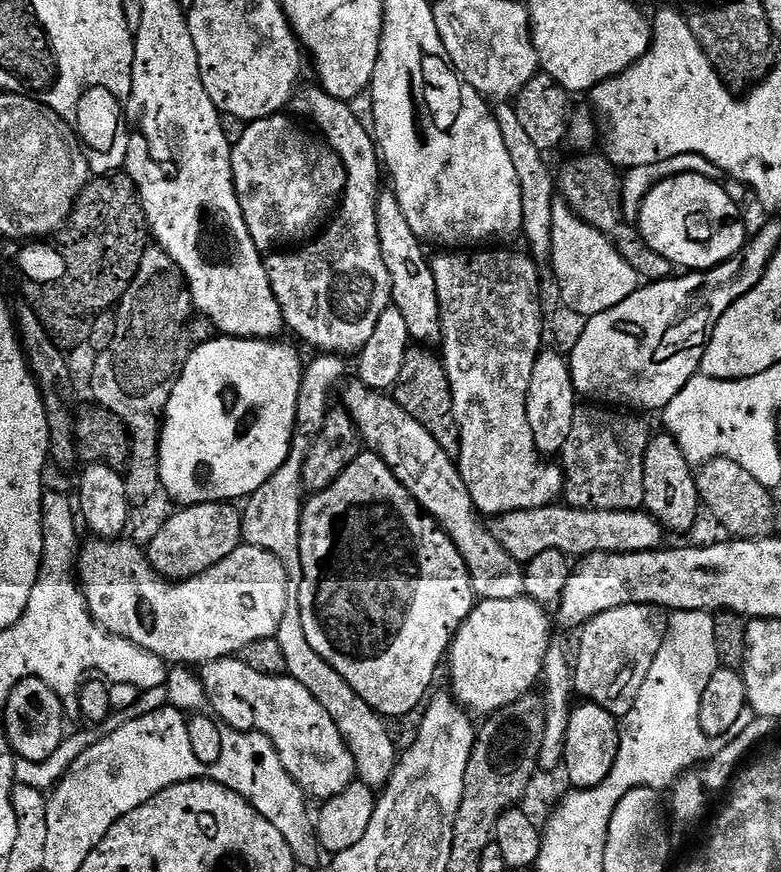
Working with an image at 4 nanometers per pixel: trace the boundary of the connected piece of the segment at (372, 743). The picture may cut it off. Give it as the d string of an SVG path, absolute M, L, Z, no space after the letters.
M289 595L286 614L274 638L278 646L282 646L282 654L288 667L287 675L306 686L306 690L310 690L310 694L314 694L314 698L322 702L322 707L328 711L330 718L334 718L334 726L338 726L356 763L358 780L373 790L383 789L394 774L398 761L398 748L396 752L396 744L384 725L387 724L385 717L375 712L366 702L362 702L362 698L354 694L346 678L342 678L342 674L338 674L338 670L330 666L330 662L323 660L314 650L314 646L310 646L310 642L306 642L306 630L302 630L299 595Z

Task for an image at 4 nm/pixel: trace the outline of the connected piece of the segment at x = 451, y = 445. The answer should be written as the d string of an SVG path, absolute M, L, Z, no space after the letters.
M412 346L405 354L404 366L394 389L394 399L415 421L422 423L438 446L445 450L448 456L456 458L460 455L460 427L454 418L453 396L449 388L448 376L445 374L443 361L424 348Z

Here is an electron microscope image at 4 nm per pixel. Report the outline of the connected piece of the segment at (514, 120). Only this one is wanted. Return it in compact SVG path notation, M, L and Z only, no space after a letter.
M500 102L493 109L493 116L498 122L502 140L509 151L510 160L517 171L519 189L522 190L523 226L521 235L526 238L532 258L538 262L547 261L551 257L553 244L553 206L556 203L556 180L545 162L547 160L540 148L534 145L522 122L518 119L515 105Z

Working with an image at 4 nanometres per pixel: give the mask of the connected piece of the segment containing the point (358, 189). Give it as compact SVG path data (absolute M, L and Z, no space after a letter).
M319 86L303 88L301 87L294 96L294 108L296 104L297 112L295 115L305 116L316 123L315 131L335 150L343 162L348 181L334 219L323 229L324 237L322 232L319 238L297 247L300 248L297 252L288 252L285 256L269 255L264 260L264 269L270 280L274 298L284 316L285 325L289 329L293 328L306 343L313 344L321 353L356 354L366 346L374 334L379 316L392 304L392 279L386 270L386 262L382 262L382 246L378 242L376 217L376 198L382 191L382 161L373 133L369 129L367 132L363 122L352 113L351 103L334 98Z

